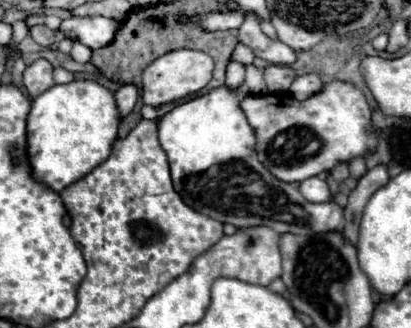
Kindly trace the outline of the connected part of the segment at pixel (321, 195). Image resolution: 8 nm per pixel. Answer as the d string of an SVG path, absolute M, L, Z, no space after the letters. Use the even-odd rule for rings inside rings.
M319 176L307 178L299 184L299 192L309 200L309 202L327 202L331 200L331 192L325 180L321 180Z

